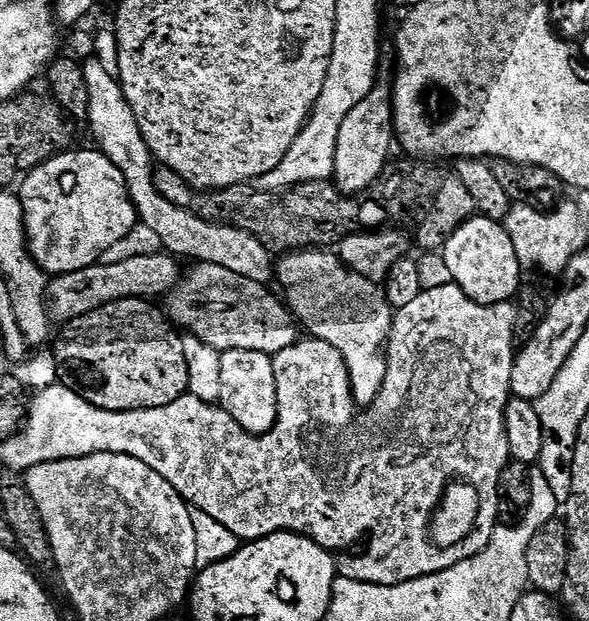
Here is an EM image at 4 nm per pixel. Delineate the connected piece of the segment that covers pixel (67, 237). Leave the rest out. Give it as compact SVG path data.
M72 148L57 154L48 162L36 166L29 175L29 181L35 185L35 210L47 221L47 230L51 233L51 266L59 270L60 275L72 274L81 268L96 265L106 250L114 248L137 225L135 205L128 194L127 177L99 148Z

